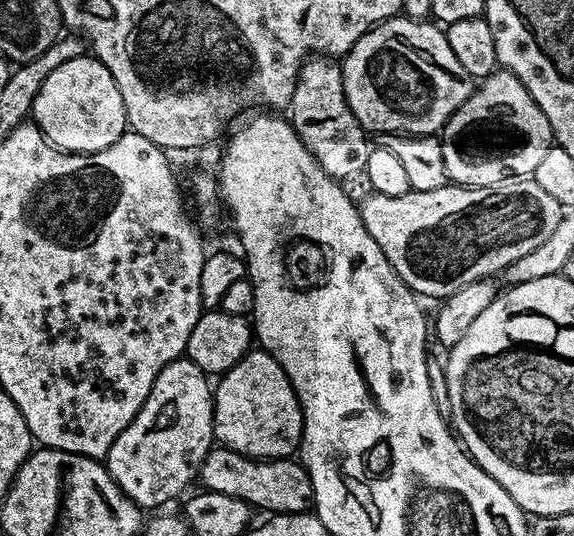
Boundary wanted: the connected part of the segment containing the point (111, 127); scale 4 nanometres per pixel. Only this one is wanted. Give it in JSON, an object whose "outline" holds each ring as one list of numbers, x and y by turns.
{"outline":[[84,54,62,63,53,70,53,74,49,74,49,78,45,78,31,107,31,116,33,123,47,135,47,139,65,152,100,152,113,146,113,142,117,142,117,138,121,138,129,128,121,90,117,90,113,74,109,74,107,67,91,54]]}

